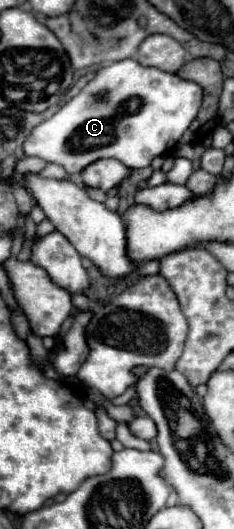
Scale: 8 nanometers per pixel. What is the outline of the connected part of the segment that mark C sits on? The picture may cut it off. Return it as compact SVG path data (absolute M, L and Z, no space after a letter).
M135 59L115 61L101 67L71 101L67 101L51 119L37 125L25 139L23 149L29 157L39 157L47 163L61 165L67 171L67 177L79 175L87 165L99 159L117 159L131 169L149 167L157 155L169 155L175 151L181 135L197 117L201 101L203 89L193 81L185 81L179 75L161 71L157 67L145 67Z

